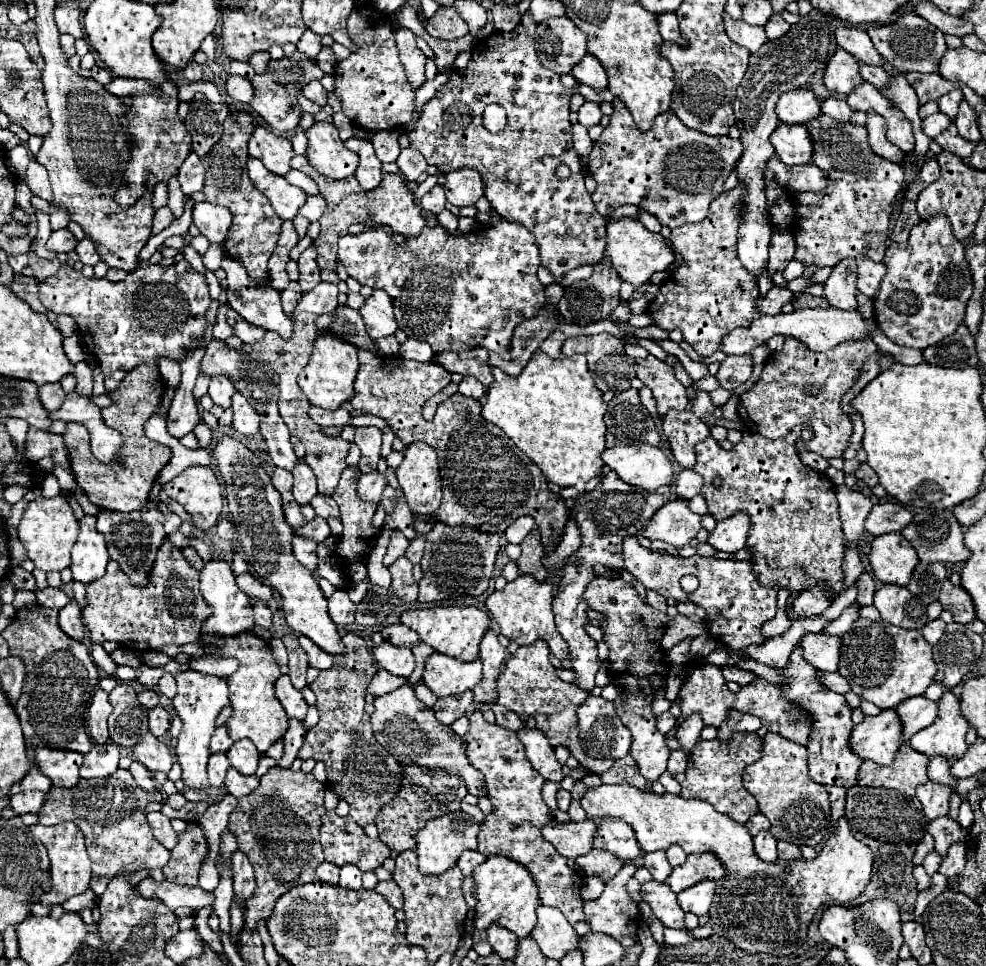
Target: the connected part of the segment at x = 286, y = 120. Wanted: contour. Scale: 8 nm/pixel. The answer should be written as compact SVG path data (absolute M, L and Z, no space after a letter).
M294 52L292 58L282 58L282 60L270 60L268 68L264 74L256 74L252 78L254 84L254 98L250 106L266 120L268 126L272 126L276 132L290 132L298 128L300 118L302 118L302 108L298 104L298 92L304 90L304 86L312 80L320 80L324 72L320 70L318 62L308 58L302 52Z

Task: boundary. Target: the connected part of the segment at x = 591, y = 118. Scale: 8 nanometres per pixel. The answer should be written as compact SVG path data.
M584 102L584 106L578 110L578 122L584 124L584 128L596 126L600 124L600 120L602 120L602 112L600 106L594 102Z

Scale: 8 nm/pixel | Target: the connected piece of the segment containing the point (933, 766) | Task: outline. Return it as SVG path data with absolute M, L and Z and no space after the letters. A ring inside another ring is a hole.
M942 756L930 758L928 776L930 776L930 780L940 782L940 784L948 784L952 788L956 788L956 784L958 784L958 780L954 780L952 774L950 774L950 762L946 758L942 758Z

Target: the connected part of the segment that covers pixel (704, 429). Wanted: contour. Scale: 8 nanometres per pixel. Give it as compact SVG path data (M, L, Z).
M670 410L662 418L662 432L670 444L674 460L682 468L694 468L696 464L694 446L710 436L710 428L702 420L698 420L690 410L684 412Z

